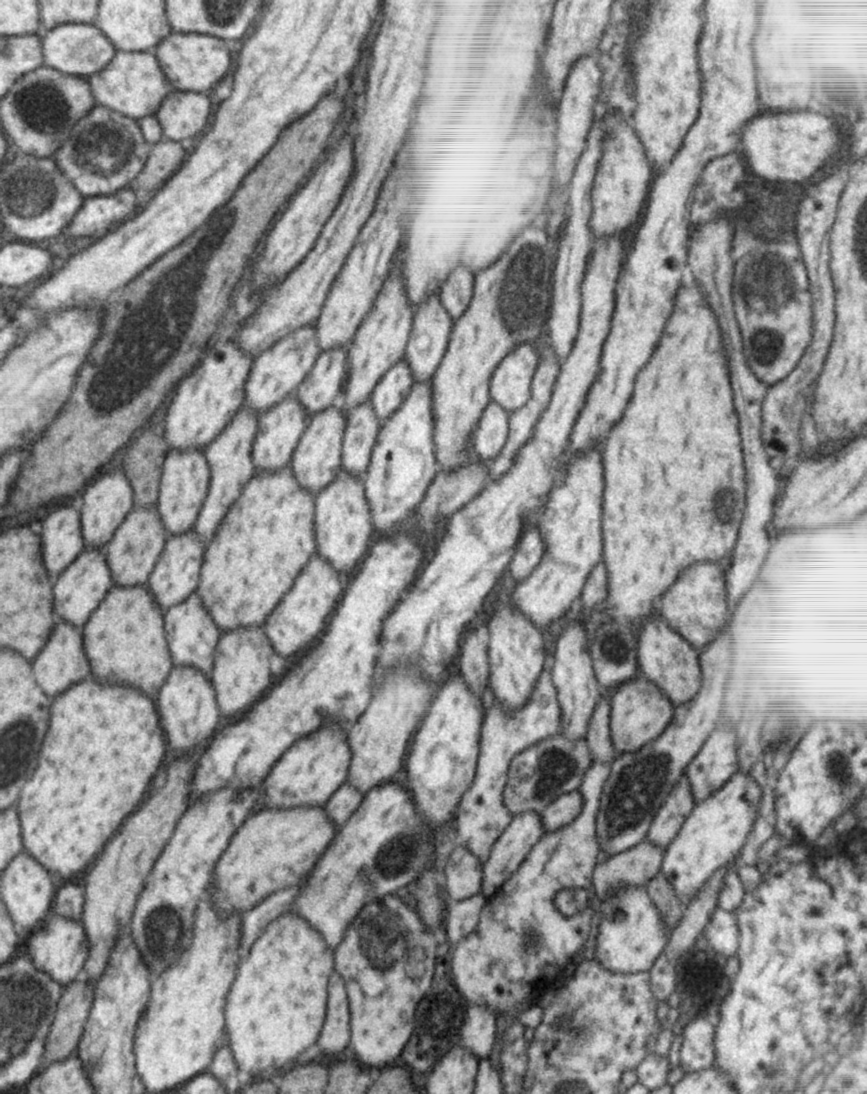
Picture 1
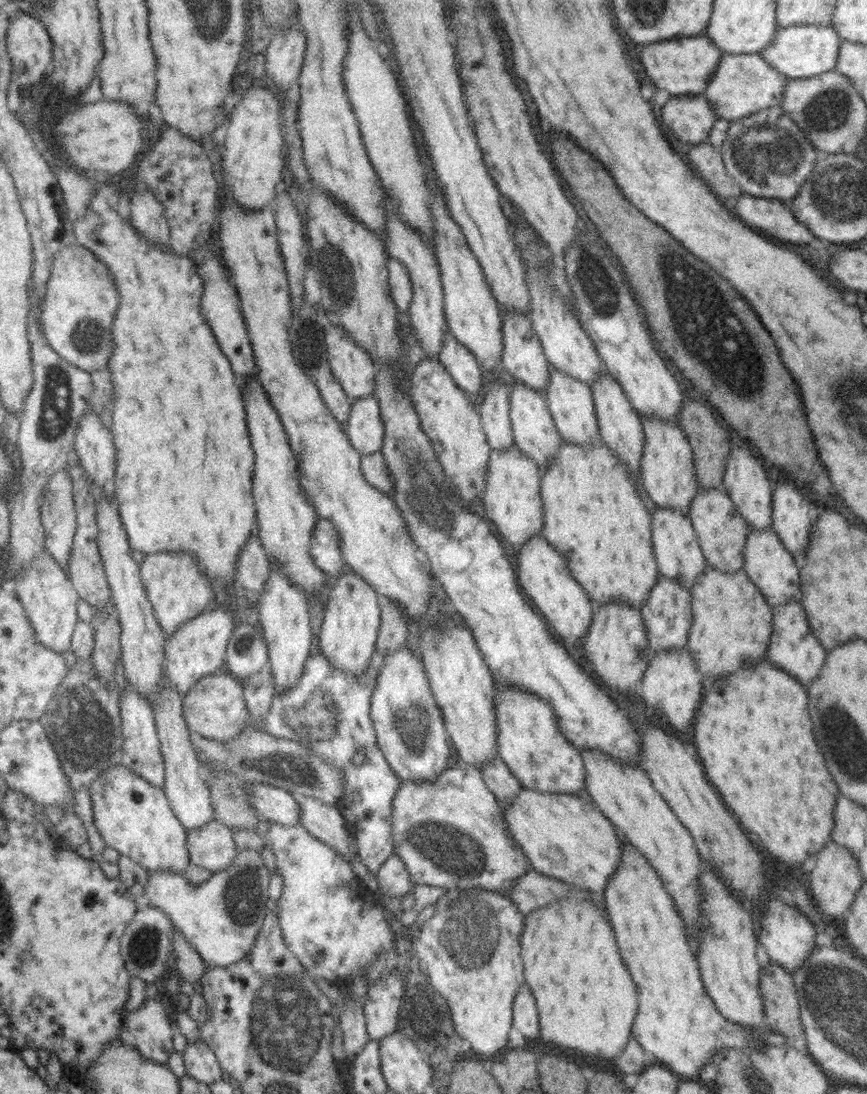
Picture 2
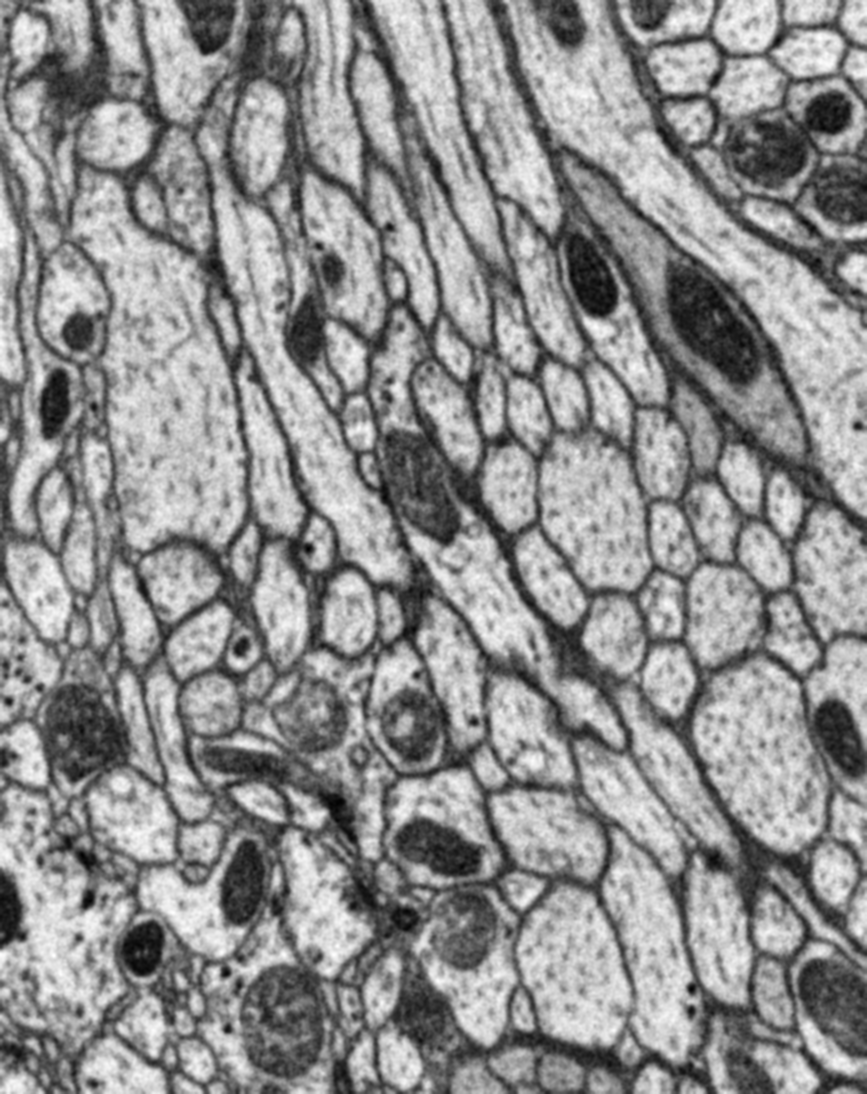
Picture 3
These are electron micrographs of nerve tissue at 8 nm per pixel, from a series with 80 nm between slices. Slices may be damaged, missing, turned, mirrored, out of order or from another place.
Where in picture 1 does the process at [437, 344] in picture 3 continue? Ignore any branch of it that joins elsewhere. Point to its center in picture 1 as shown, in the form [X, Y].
[389, 395]

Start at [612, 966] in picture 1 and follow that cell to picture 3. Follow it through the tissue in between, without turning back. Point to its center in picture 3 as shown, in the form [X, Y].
[213, 918]

